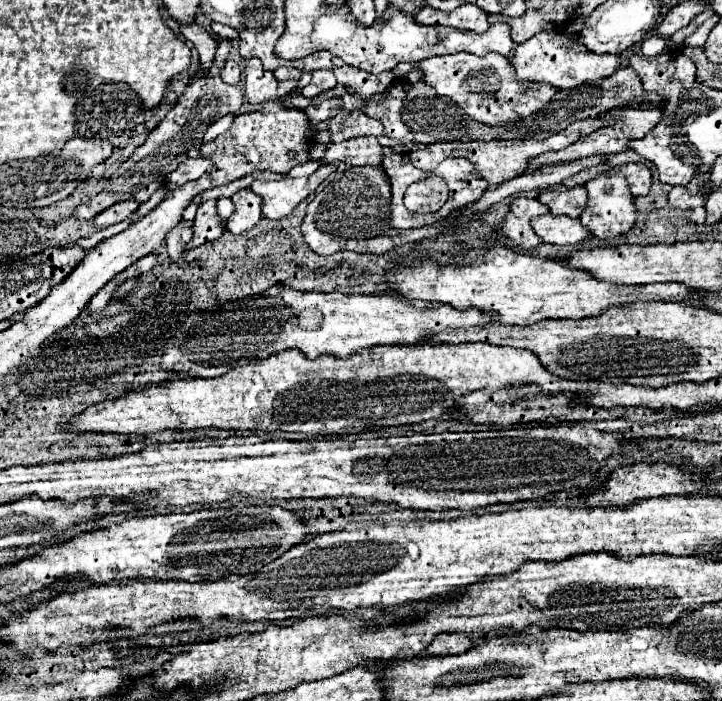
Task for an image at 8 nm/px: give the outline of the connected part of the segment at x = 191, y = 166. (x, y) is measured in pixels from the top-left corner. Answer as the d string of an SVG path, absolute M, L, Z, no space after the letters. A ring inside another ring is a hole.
M200 157L188 159L188 161L180 163L178 169L166 177L166 185L168 185L168 189L182 187L184 183L194 181L200 175L204 175L208 171L208 167L210 167L210 159L200 159Z

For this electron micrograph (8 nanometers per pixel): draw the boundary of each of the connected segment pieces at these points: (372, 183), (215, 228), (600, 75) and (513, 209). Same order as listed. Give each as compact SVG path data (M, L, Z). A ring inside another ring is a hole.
M352 167L334 173L308 205L302 223L306 245L318 255L332 255L338 251L382 255L398 245L412 243L412 229L402 231L390 227L390 197L390 181L382 167Z
M214 199L204 201L198 207L198 215L194 219L194 237L186 249L194 249L194 247L204 245L206 241L214 241L222 233L224 233L224 223L216 213L216 201Z
M540 31L522 45L516 45L516 51L510 55L510 63L514 65L520 83L548 83L558 91L568 91L610 77L620 61L620 55L598 55L586 51L582 43L572 43L562 31Z
M518 197L510 203L510 211L502 223L504 237L512 239L522 249L534 249L542 243L542 239L532 231L530 219L538 215L546 215L548 207L542 205L538 199Z

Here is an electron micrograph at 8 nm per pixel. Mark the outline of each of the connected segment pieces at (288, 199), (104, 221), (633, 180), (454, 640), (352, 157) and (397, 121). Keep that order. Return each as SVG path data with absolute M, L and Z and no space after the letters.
M320 165L316 173L300 179L280 179L280 181L254 181L252 191L262 197L262 213L268 219L284 219L292 209L318 189L318 185L334 171L334 165Z
M128 199L128 201L122 201L122 203L116 203L108 209L104 209L100 215L94 217L94 223L98 227L108 227L108 225L114 225L114 223L120 223L124 219L128 219L136 209L138 209L138 201L134 199Z
M644 163L624 165L624 167L622 167L622 173L626 175L626 181L630 183L630 189L632 189L632 195L634 195L634 197L648 195L652 173L650 173L650 169L648 169Z
M440 633L434 637L434 641L424 649L424 657L434 657L434 655L460 655L472 647L470 639L464 633Z
M354 137L354 139L350 139L350 141L344 141L344 143L340 143L340 145L328 145L328 149L326 149L326 155L322 157L322 159L326 159L324 163L332 163L332 159L334 159L334 155L332 155L332 147L336 149L336 151L340 151L342 153L342 161L346 161L346 163L350 163L350 165L364 165L368 159L372 161L376 161L376 165L380 165L382 163L382 153L380 153L380 143L376 141L376 137Z
M394 83L390 89L386 89L384 93L380 95L374 95L374 97L368 97L364 99L364 113L382 121L384 125L384 133L392 139L398 139L398 141L414 141L414 135L410 133L410 129L404 125L402 121L402 109L404 109L404 101L406 101L406 95L404 95L404 89Z

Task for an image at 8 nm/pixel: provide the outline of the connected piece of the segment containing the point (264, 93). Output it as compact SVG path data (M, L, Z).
M256 57L244 61L244 75L244 95L254 105L280 99L296 87L294 81L278 81L270 71L264 71L262 61Z

